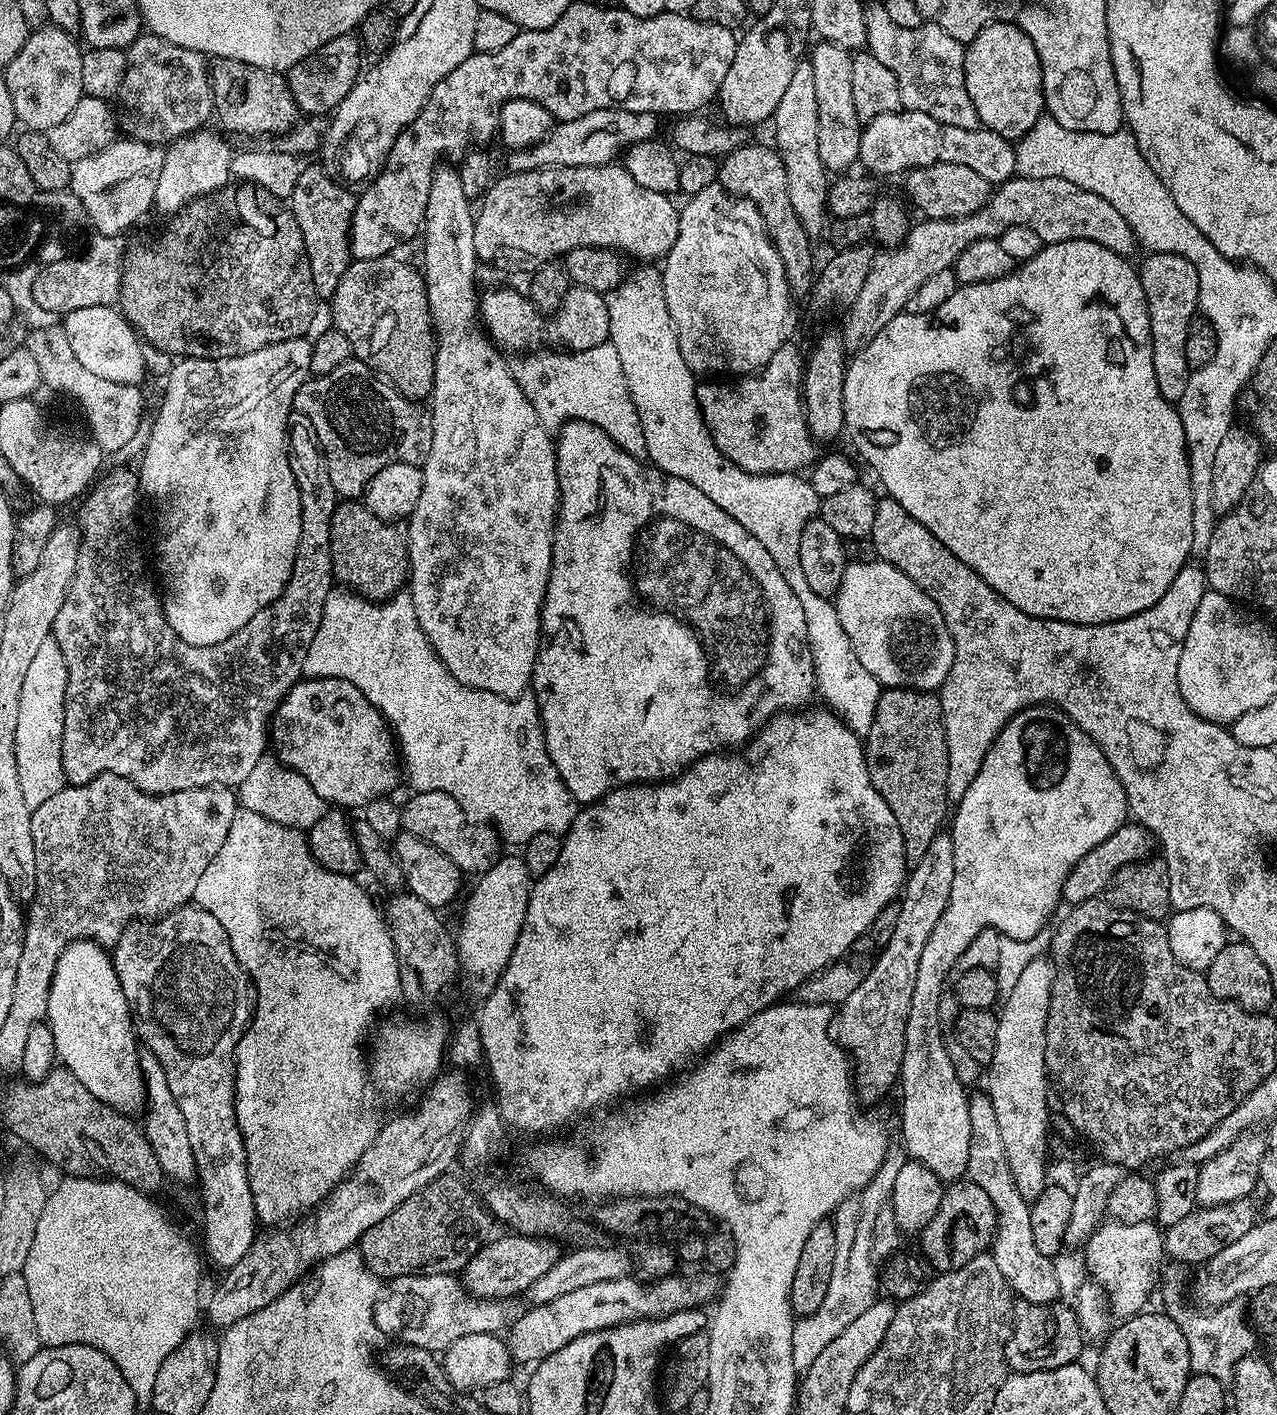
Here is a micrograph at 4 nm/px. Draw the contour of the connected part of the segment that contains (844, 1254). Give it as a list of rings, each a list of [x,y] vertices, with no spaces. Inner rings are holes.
[[[889,1151],[884,1157],[882,1166],[874,1178],[861,1192],[854,1192],[847,1200],[840,1203],[834,1213],[836,1225],[836,1249],[834,1250],[834,1274],[830,1274],[830,1287],[826,1289],[826,1299],[814,1314],[797,1319],[792,1325],[792,1353],[794,1366],[798,1370],[805,1370],[854,1322],[854,1318],[866,1314],[870,1306],[878,1299],[878,1272],[872,1269],[874,1259],[871,1252],[871,1234],[878,1212],[892,1199],[894,1178],[898,1178],[898,1170],[906,1160],[899,1151]]]

